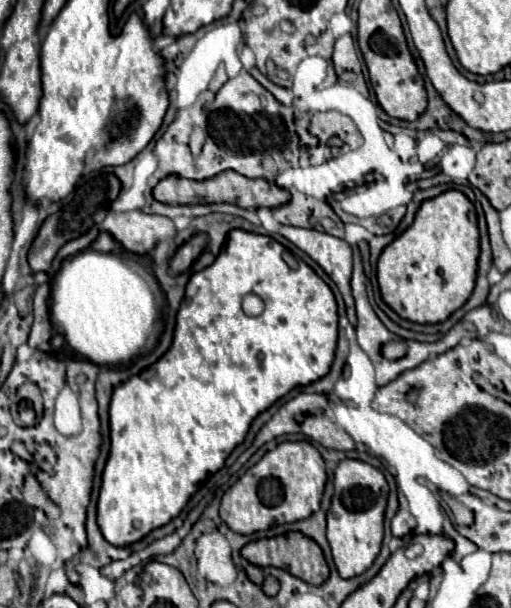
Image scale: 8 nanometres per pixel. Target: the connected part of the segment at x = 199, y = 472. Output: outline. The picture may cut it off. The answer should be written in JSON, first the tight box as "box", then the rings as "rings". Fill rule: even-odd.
{"box":[97,230,337,548],"rings":[[[231,230],[227,244],[221,250],[221,254],[217,256],[217,260],[211,266],[195,272],[191,276],[191,280],[187,282],[185,298],[183,298],[181,308],[177,312],[177,324],[175,324],[171,348],[155,364],[151,364],[145,372],[131,376],[129,380],[115,386],[113,396],[111,396],[111,404],[109,404],[111,450],[109,450],[109,458],[107,458],[103,476],[101,476],[101,490],[99,490],[99,500],[97,500],[97,524],[101,528],[103,538],[109,544],[113,544],[117,548],[125,548],[125,546],[145,538],[151,530],[161,528],[167,522],[171,522],[173,518],[177,518],[179,512],[185,508],[187,500],[199,490],[201,482],[207,476],[221,470],[227,456],[233,452],[233,448],[245,440],[247,430],[249,430],[249,426],[257,414],[271,408],[289,390],[293,390],[297,386],[307,386],[307,384],[323,378],[329,372],[329,366],[331,366],[333,356],[335,356],[335,346],[337,346],[337,302],[335,302],[335,296],[331,298],[333,292],[329,290],[329,286],[307,264],[301,264],[297,270],[291,270],[281,256],[283,250],[285,248],[277,240],[273,240],[271,236],[261,236],[261,234],[253,234],[253,232],[245,232],[245,230]],[[245,294],[257,294],[259,298],[263,298],[265,310],[261,316],[253,318],[253,316],[247,316],[243,312],[241,302],[243,302]]]}

